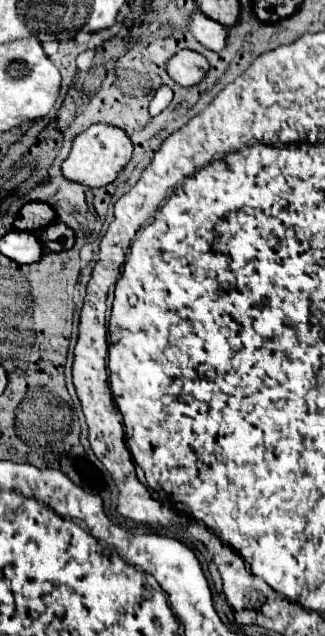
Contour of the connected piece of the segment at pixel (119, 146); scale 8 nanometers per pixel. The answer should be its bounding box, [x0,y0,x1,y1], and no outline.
[62,123,134,187]

